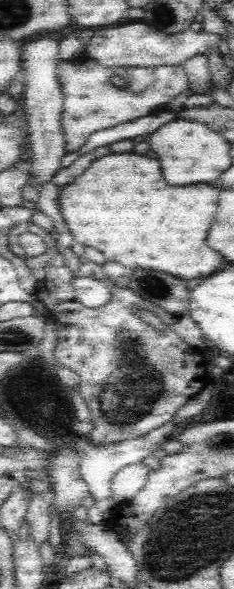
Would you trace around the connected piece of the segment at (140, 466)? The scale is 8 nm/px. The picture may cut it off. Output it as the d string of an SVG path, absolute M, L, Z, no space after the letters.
M136 462L124 466L110 479L110 492L116 503L120 504L132 499L148 481L150 468L144 462Z

